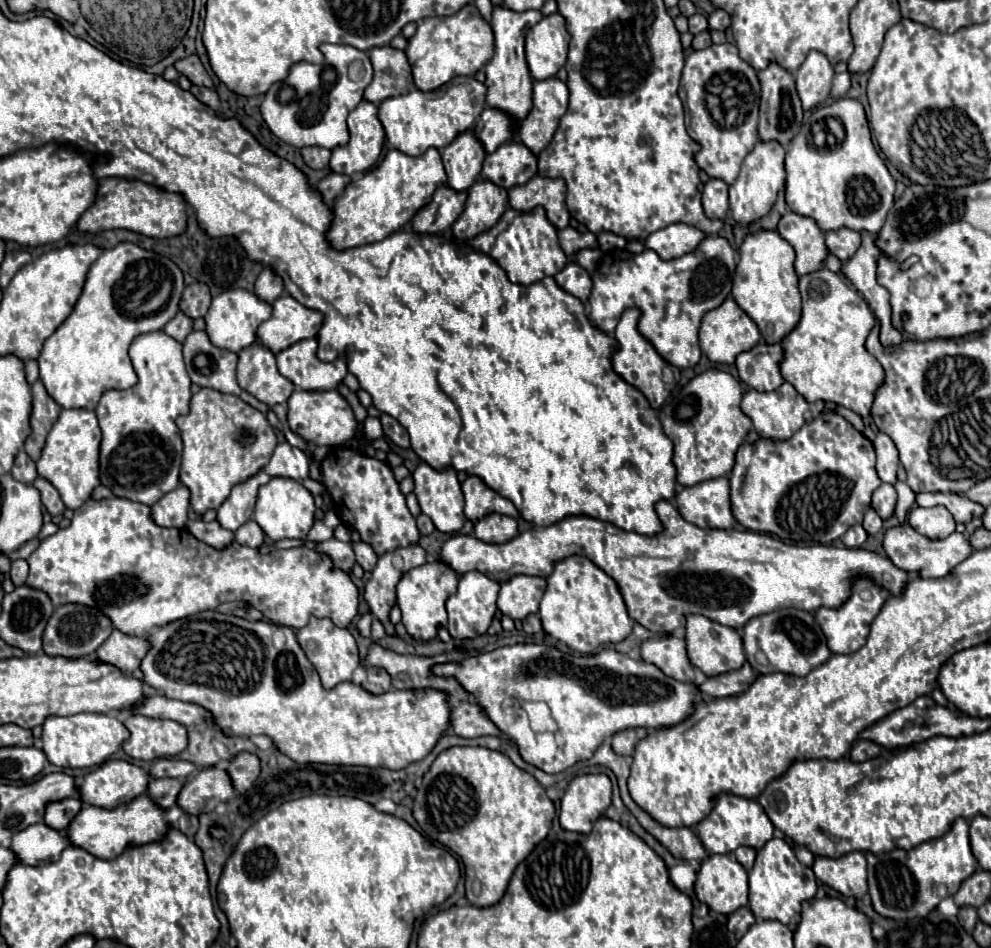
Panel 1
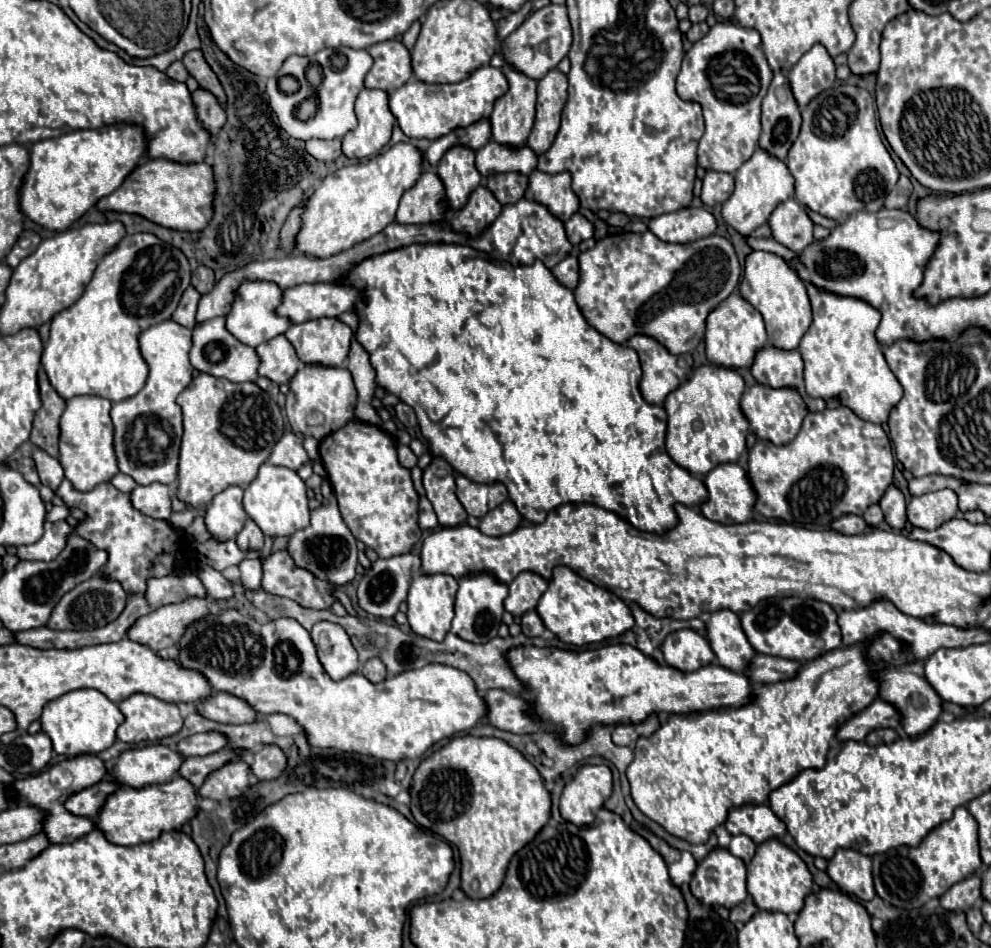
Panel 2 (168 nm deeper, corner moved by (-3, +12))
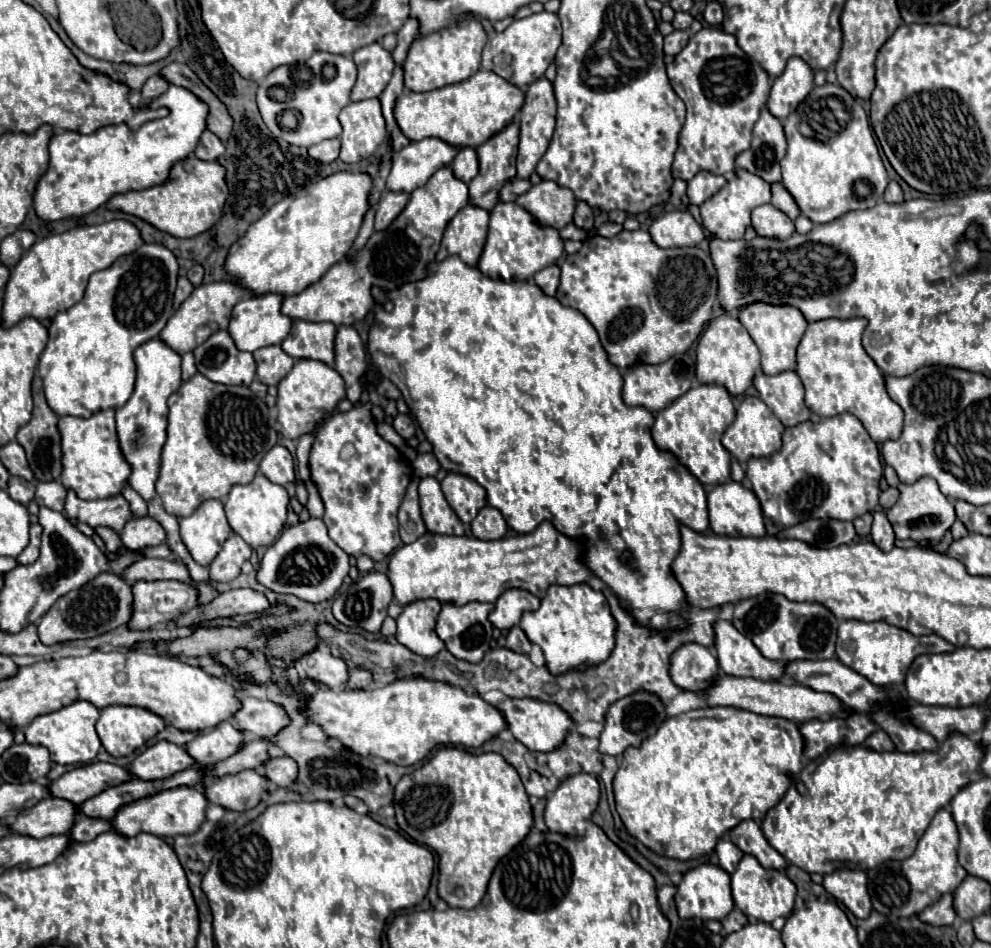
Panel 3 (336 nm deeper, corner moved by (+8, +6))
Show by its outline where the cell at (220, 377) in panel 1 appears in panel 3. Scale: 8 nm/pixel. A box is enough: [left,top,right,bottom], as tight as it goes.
[192,331,256,387]

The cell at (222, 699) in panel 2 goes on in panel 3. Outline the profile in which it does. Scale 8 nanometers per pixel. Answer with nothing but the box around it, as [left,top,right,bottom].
[232,693,286,737]

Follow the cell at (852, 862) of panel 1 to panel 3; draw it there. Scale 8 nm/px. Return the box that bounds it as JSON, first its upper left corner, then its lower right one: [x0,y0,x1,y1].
[824,869,872,919]

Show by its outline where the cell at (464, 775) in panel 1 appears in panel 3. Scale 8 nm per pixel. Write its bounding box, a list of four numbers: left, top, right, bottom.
[394,747,534,909]

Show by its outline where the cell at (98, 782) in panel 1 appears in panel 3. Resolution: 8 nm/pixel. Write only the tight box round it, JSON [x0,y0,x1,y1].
[128,741,194,781]

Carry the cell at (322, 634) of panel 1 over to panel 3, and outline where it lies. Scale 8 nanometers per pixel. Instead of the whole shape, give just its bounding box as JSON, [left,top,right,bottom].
[300,649,348,689]

